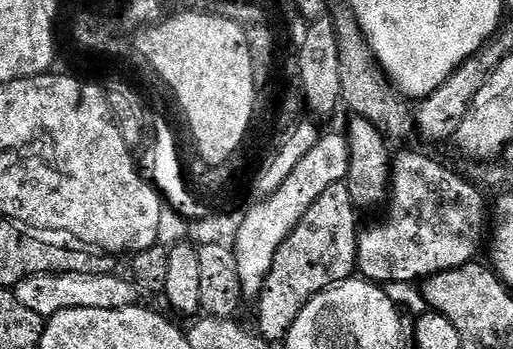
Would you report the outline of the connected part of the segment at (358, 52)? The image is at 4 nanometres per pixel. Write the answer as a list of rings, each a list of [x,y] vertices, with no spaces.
[[[340,24],[337,29],[340,39],[337,43],[337,55],[339,56],[337,71],[341,74],[342,104],[348,105],[354,116],[364,117],[368,123],[375,126],[378,132],[388,138],[412,136],[415,127],[412,106],[393,92],[392,86],[377,68],[371,49],[364,41],[362,33],[358,28],[348,25]]]

